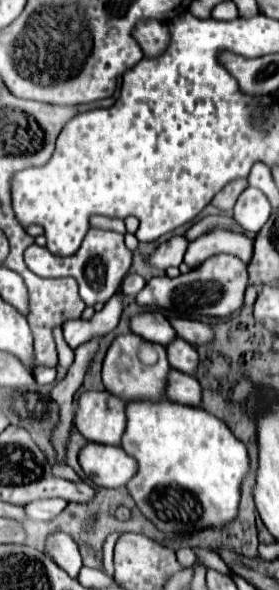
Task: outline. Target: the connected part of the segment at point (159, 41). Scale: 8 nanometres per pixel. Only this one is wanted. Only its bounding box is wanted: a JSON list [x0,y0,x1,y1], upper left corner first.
[133,19,169,59]

